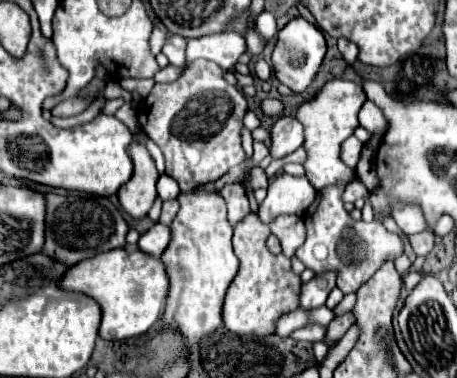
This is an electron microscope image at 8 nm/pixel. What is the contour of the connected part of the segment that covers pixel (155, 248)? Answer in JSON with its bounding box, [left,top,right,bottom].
[138,223,170,257]

